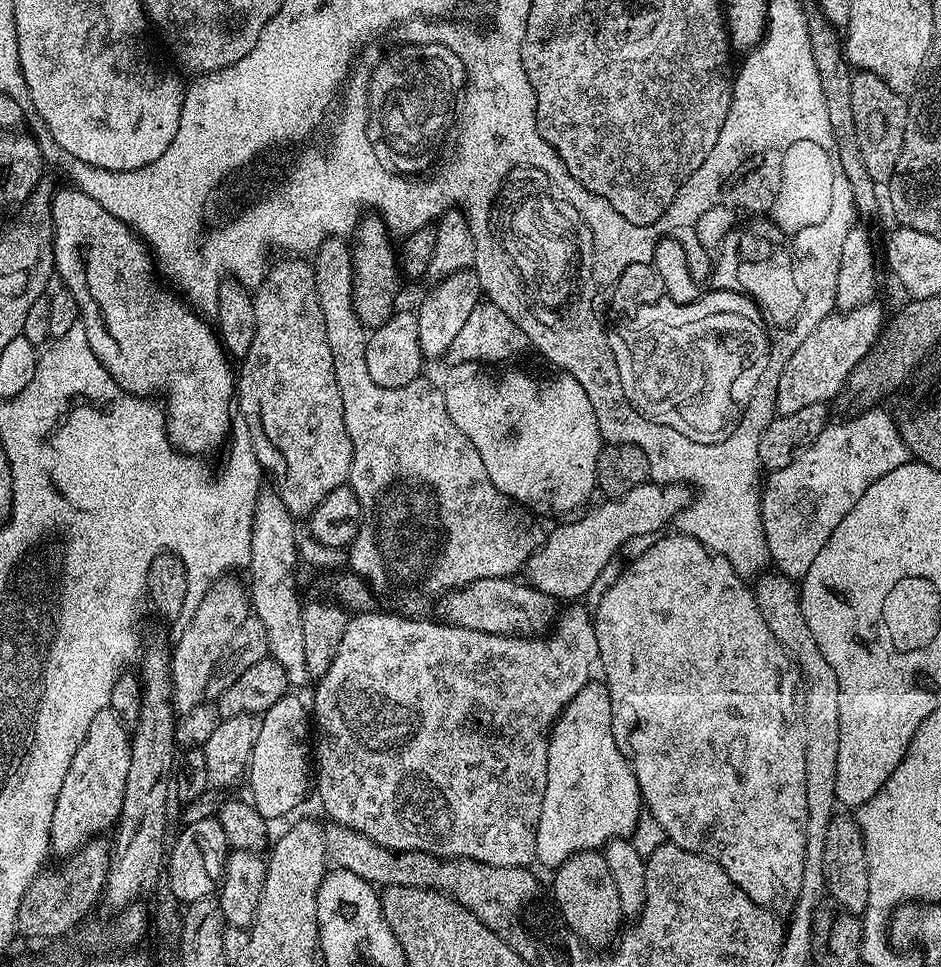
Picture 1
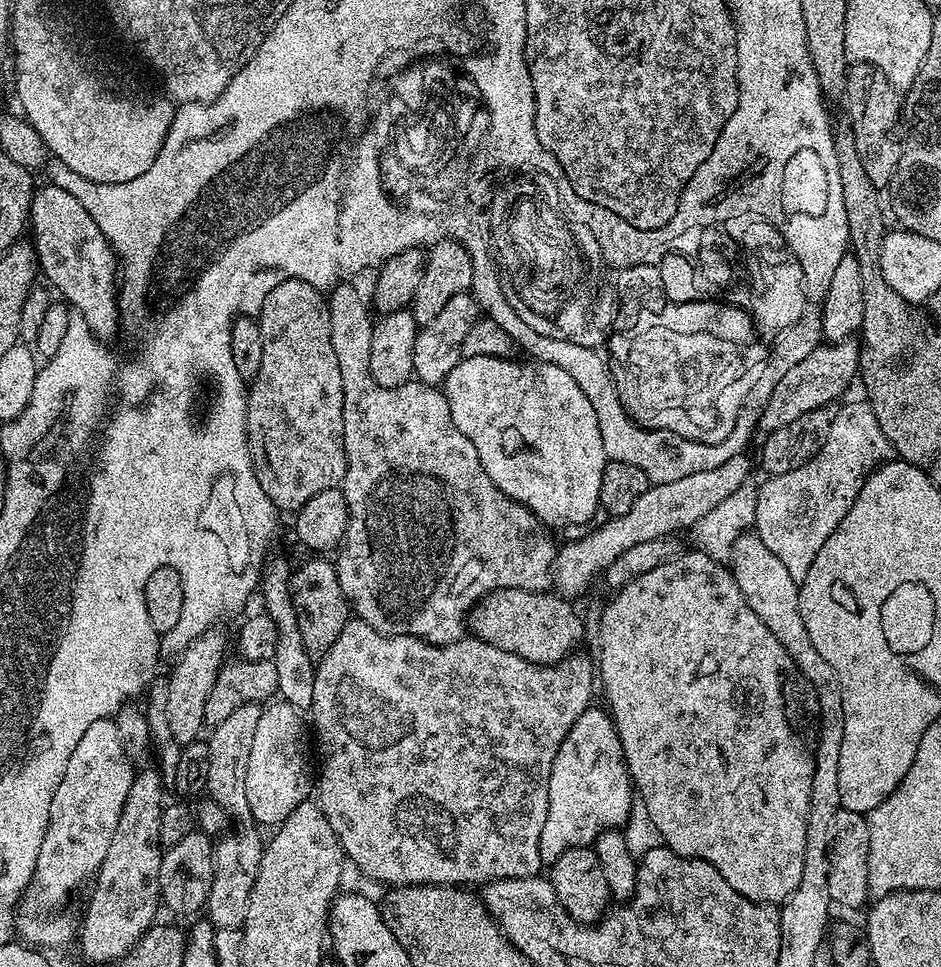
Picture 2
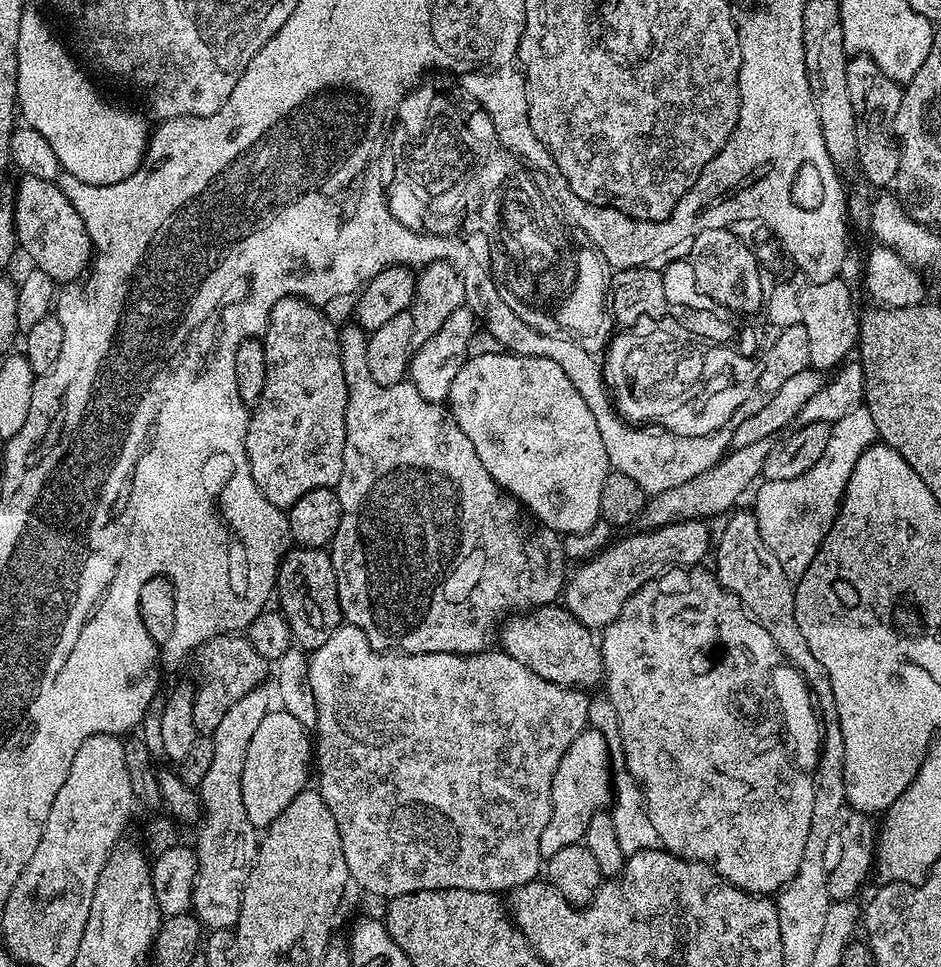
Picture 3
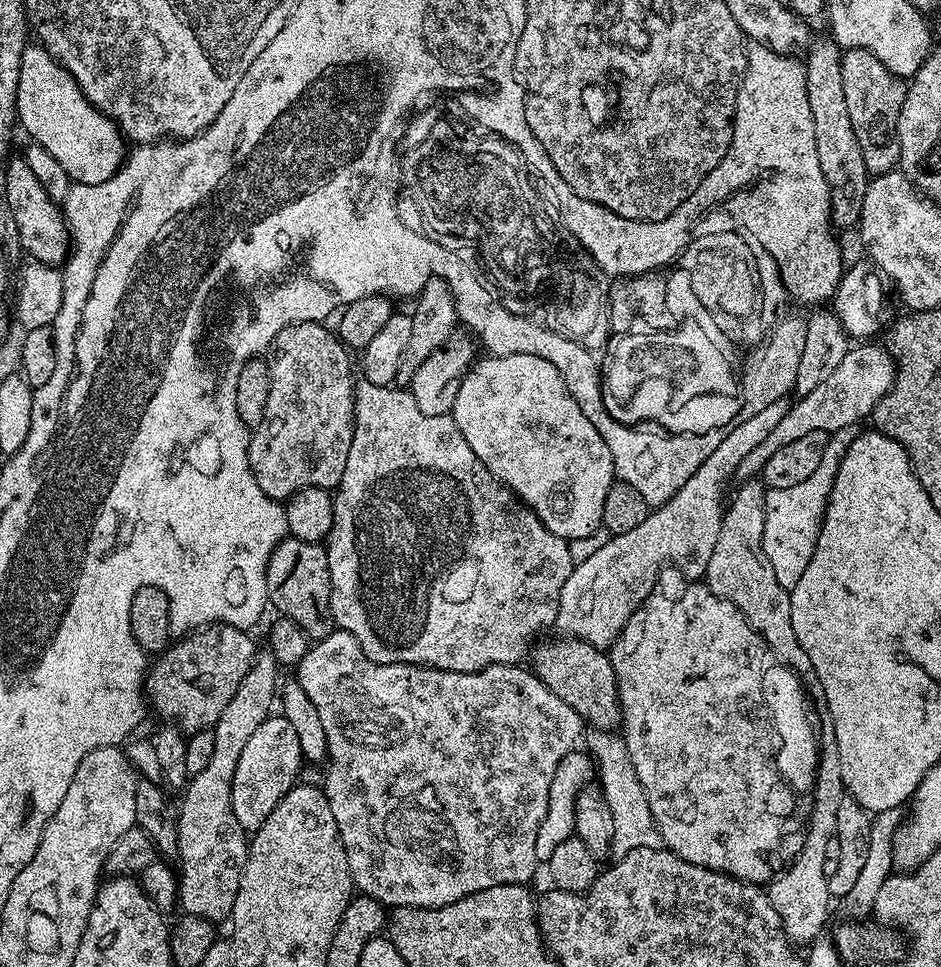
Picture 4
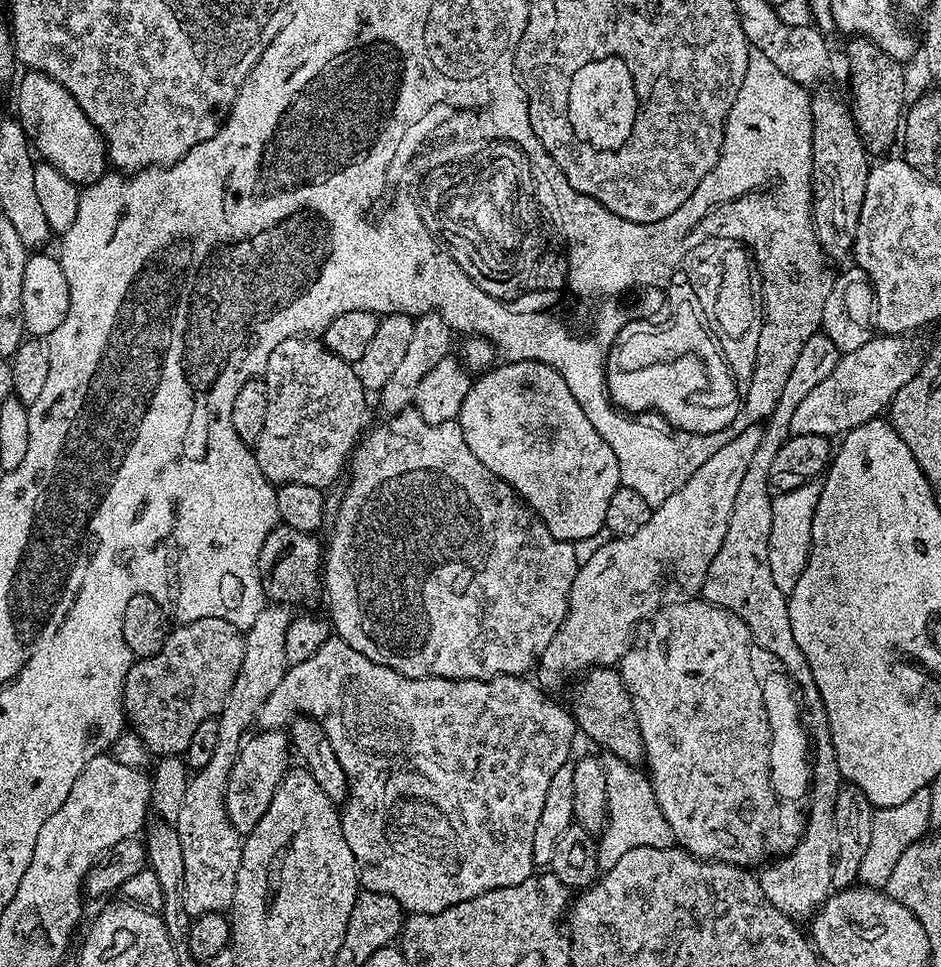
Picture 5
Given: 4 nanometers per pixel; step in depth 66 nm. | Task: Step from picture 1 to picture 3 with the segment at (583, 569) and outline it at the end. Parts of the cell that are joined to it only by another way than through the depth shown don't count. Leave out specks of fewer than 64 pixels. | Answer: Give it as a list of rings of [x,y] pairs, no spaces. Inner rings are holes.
[[[776,436],[762,438],[761,441],[731,449],[723,459],[710,470],[704,471],[682,486],[674,486],[671,490],[655,493],[644,505],[641,512],[641,525],[648,530],[661,528],[678,520],[709,519],[722,512],[731,511],[740,496],[761,477],[764,470],[765,458],[773,450],[777,442]]]

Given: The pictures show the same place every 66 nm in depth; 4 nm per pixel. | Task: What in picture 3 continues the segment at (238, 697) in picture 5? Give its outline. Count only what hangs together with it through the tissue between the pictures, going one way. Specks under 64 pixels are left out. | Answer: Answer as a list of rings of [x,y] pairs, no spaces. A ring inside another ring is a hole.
[[[261,686],[250,690],[246,698],[238,698],[238,702],[226,710],[222,722],[218,722],[218,726],[210,733],[214,742],[214,758],[206,778],[202,778],[198,786],[198,793],[203,808],[202,820],[204,824],[208,823],[208,832],[212,836],[200,836],[194,843],[197,874],[191,906],[196,919],[208,930],[235,929],[246,878],[260,848],[261,837],[254,834],[242,802],[242,768],[250,740],[270,709],[270,692],[266,689]]]

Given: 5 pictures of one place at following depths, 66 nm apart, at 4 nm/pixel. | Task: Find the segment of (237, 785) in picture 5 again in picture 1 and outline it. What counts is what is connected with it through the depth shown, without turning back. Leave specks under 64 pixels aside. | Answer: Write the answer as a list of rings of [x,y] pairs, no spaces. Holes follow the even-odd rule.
[[[288,692],[261,715],[246,773],[250,802],[264,819],[274,822],[298,807],[312,788],[312,746],[307,705]]]

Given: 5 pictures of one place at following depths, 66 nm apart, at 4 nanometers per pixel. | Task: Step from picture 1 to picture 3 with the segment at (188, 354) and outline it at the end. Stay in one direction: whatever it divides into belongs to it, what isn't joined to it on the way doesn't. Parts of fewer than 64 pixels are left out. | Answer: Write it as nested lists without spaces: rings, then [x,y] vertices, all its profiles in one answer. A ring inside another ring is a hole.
[[[25,175],[19,179],[20,185],[17,183],[14,188],[16,239],[23,255],[25,252],[35,268],[50,274],[50,278],[61,285],[79,281],[89,271],[94,255],[92,239],[82,222],[82,214],[78,214],[56,180]]]

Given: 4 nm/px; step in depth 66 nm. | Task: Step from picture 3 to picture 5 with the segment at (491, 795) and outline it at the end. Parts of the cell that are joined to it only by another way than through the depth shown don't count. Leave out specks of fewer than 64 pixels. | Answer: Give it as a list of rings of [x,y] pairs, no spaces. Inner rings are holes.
[[[330,638],[313,656],[306,658],[306,662],[293,664],[285,671],[274,694],[262,702],[262,710],[258,710],[256,715],[256,724],[264,730],[283,729],[298,714],[311,716],[320,723],[322,730],[326,730],[326,738],[330,738],[330,746],[334,746],[338,762],[342,762],[342,770],[346,770],[348,799],[342,804],[340,825],[346,846],[350,846],[350,854],[354,854],[359,887],[365,892],[390,894],[390,898],[403,906],[405,913],[438,914],[450,906],[458,906],[458,902],[478,898],[478,894],[498,890],[502,886],[518,886],[518,882],[526,882],[526,878],[534,875],[534,830],[538,830],[538,818],[542,818],[546,790],[550,790],[554,774],[558,774],[558,770],[569,763],[572,739],[578,736],[578,729],[571,711],[565,705],[563,708],[547,700],[544,697],[547,695],[529,680],[524,676],[495,676],[489,680],[406,678],[378,662],[370,662],[370,658],[358,654],[358,650],[354,650],[354,646],[345,640]]]

